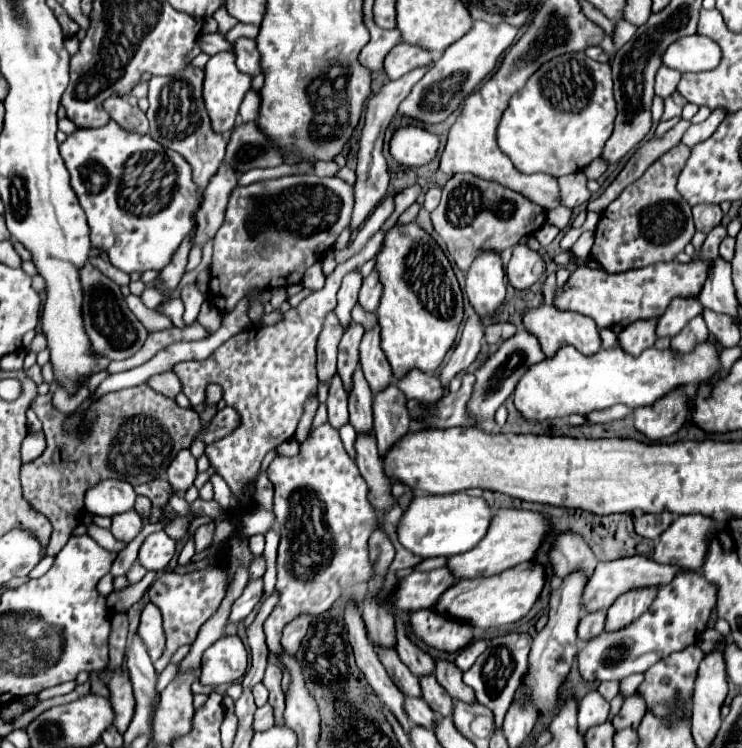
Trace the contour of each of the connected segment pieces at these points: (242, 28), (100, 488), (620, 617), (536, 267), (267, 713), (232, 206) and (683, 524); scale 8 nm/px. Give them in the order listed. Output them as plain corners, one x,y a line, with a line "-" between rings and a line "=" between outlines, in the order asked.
238,22
224,37
234,43
239,37
255,39
259,33
259,26
=
105,479
85,493
85,509
95,515
113,517
117,513
129,511
135,503
135,497
137,495
129,483
=
635,589
623,593
607,611
607,623
605,631
621,631
621,627
627,627
627,623
633,623
633,619
639,619
657,597
657,589
=
527,245
513,247
513,257
507,265
507,277
509,285
515,289
529,289
535,285
545,273
545,261
539,253
531,251
=
267,703
263,705
261,709
255,711
255,719
253,719
253,731
265,731
265,729
271,729
275,725
275,719
273,719
273,707
=
289,175
273,181
257,181
247,187
235,187
229,197
225,221
213,239
213,263
211,263
211,302
219,309
222,318
225,311
233,311
235,305
255,287
273,289
301,283
305,271
321,261
321,257
333,247
341,231
349,225
353,209
353,187
339,177
317,175
=
679,515
671,527
667,531
663,531
663,535
659,537
655,551
653,551
653,559
659,563
677,563
685,569
699,569
703,563
703,557
707,553
707,543
709,543
709,535
715,533
715,523
709,517
703,515

